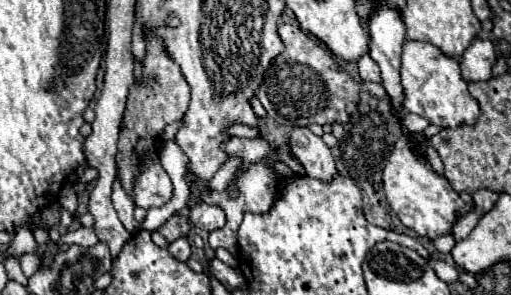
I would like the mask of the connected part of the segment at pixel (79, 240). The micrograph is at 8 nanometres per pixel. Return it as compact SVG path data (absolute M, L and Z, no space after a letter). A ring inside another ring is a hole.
M81 226L81 228L77 228L75 232L68 232L63 235L59 239L59 244L67 244L77 246L83 246L83 248L89 248L89 246L95 246L99 240L97 240L97 236L95 236L95 232L91 230L91 228L85 228L85 226Z

